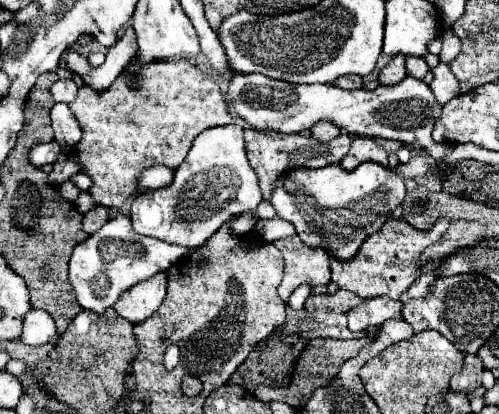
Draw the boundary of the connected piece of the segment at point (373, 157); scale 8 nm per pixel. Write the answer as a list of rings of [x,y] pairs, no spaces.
[[[354,137],[348,155],[340,161],[340,167],[344,167],[344,171],[352,171],[364,161],[376,161],[388,165],[388,153],[372,137]]]

